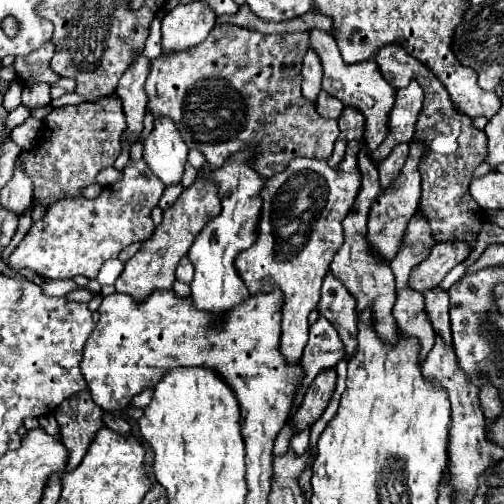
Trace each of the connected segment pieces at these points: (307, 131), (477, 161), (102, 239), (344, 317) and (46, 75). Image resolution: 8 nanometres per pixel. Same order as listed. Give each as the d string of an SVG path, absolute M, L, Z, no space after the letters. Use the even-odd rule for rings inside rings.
M217 23L201 45L185 49L185 53L163 53L151 61L149 77L145 81L145 93L149 97L147 109L151 109L155 117L171 117L175 125L185 125L187 147L199 149L213 169L221 167L245 145L261 143L265 147L255 147L253 151L253 167L261 177L281 173L295 157L329 159L339 127L335 119L321 117L315 111L315 105L305 101L301 93L301 61L307 49L309 33L265 35L233 23Z
M399 45L381 47L375 55L375 61L379 65L381 75L385 77L385 81L389 81L391 87L401 89L403 85L409 85L411 79L415 79L425 91L423 111L415 125L415 139L419 139L421 135L421 139L429 149L429 153L423 157L419 167L423 177L423 195L421 195L419 211L427 217L433 229L433 237L437 241L461 239L473 247L485 215L483 215L483 209L471 199L467 187L471 183L471 175L475 167L479 167L485 161L485 153L487 153L485 131L475 129L471 117L467 117L465 113L459 113L453 107L451 97L443 87L443 83L421 61L405 53L405 49L401 49ZM425 135L431 135L431 139L425 139Z
M129 159L121 173L123 177L103 187L95 199L65 197L65 201L49 205L47 213L31 225L23 241L11 253L7 265L13 269L33 269L45 279L73 279L75 275L95 279L107 259L117 257L131 243L149 239L155 231L151 211L161 199L165 185L143 159Z
M327 273L323 279L321 301L317 311L329 319L329 323L337 329L341 341L345 343L347 359L357 351L357 301L349 297L349 291L341 281Z
M47 41L45 45L41 45L37 51L25 55L25 57L17 57L15 59L15 73L17 77L25 83L25 85L35 85L35 83L55 83L59 79L57 73L51 71L49 61L55 53L55 47L51 41Z

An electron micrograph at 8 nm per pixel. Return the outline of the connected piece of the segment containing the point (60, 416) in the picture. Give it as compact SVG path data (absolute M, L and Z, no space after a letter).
M83 391L57 407L55 417L61 425L61 443L69 453L65 471L73 471L85 457L95 433L103 427L103 409L93 403L89 391Z

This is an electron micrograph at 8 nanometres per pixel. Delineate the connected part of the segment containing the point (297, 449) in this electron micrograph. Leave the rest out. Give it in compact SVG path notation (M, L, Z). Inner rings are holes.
M309 429L303 433L297 433L293 439L291 439L291 451L297 455L297 457L301 457L301 455L305 455L305 451L307 451L307 445L309 445Z

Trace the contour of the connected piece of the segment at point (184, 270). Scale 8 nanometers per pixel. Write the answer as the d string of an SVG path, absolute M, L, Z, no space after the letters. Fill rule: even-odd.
M185 255L181 261L179 261L179 267L177 267L177 279L183 281L183 283L191 283L193 281L193 265L189 261L189 257Z

